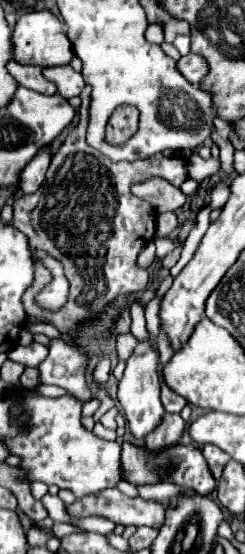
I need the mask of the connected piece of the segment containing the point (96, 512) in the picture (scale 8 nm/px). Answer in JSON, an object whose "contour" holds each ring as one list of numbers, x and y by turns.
{"contour":[[118,488,102,490,94,496,86,496,82,500,76,500,72,506,68,506,68,512,72,516,104,516,116,524,122,526,150,526,150,528,162,528,162,516,166,516,166,504,170,502,156,502,156,500,144,500,140,496,128,498]]}

